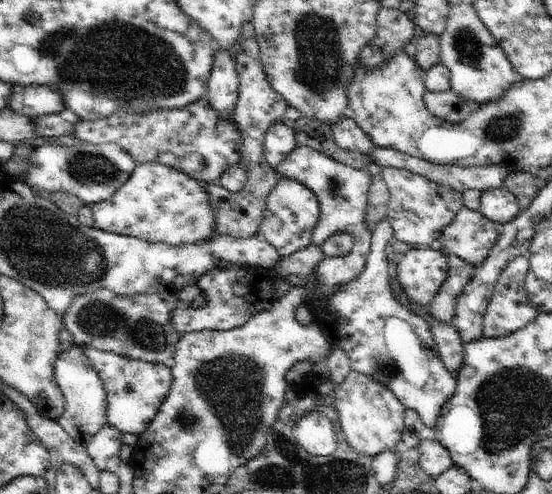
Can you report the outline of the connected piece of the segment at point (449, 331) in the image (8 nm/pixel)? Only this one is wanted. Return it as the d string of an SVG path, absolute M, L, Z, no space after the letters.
M434 319L428 322L444 367L453 376L458 375L458 371L464 369L464 343L459 331L454 324L448 325Z

